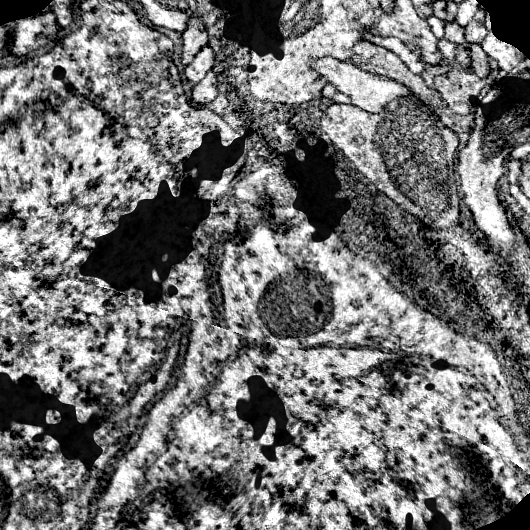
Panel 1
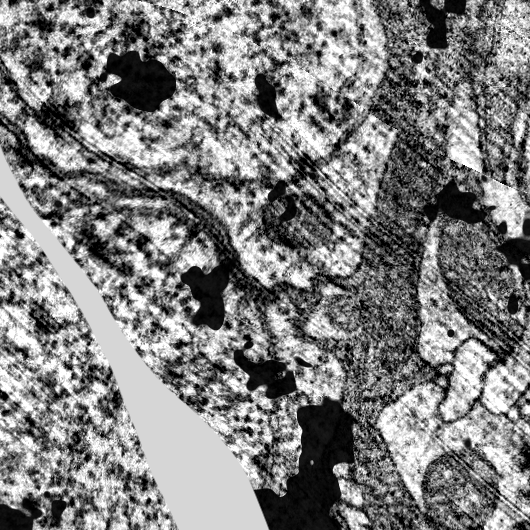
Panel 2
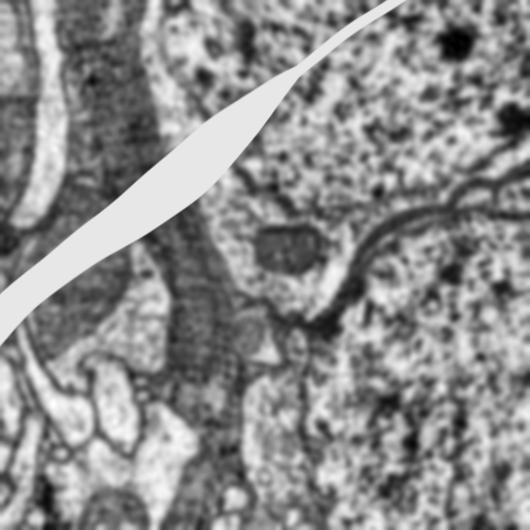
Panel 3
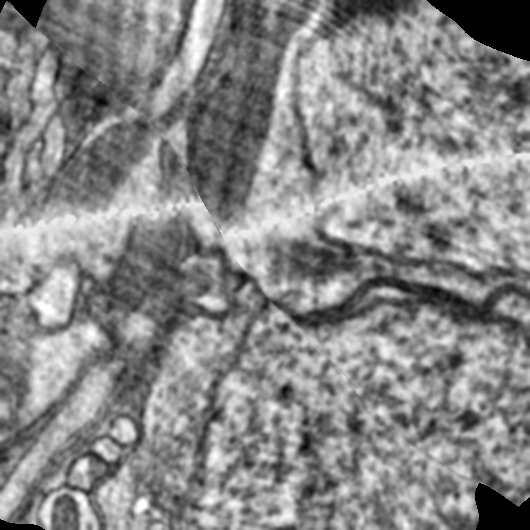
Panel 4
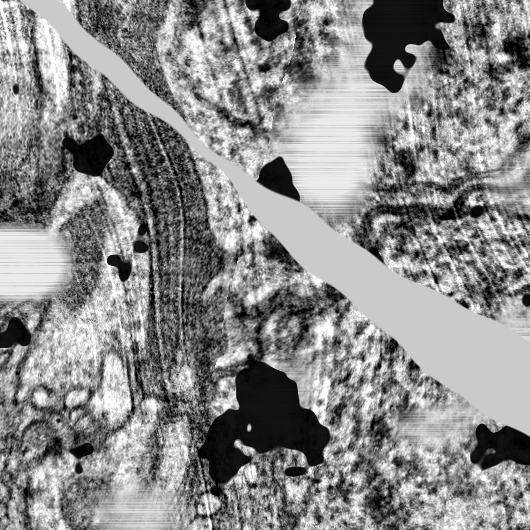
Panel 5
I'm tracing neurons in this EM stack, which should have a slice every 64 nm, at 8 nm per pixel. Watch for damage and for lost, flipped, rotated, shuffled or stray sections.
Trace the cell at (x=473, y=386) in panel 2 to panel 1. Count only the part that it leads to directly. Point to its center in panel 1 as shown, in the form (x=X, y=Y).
(x=369, y=91)

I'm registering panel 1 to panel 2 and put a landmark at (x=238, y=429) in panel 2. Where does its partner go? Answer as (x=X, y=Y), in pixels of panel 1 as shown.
(x=115, y=180)

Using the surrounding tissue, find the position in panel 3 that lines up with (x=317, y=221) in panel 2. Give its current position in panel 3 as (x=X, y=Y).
(x=263, y=247)

